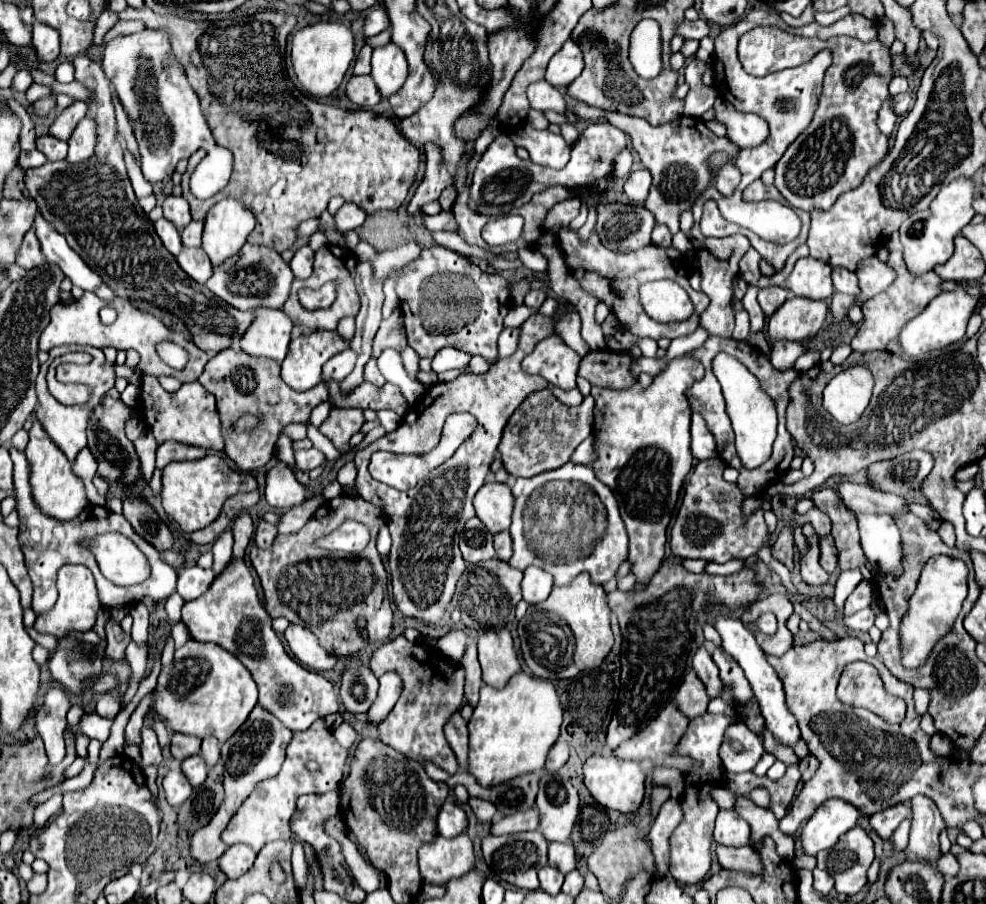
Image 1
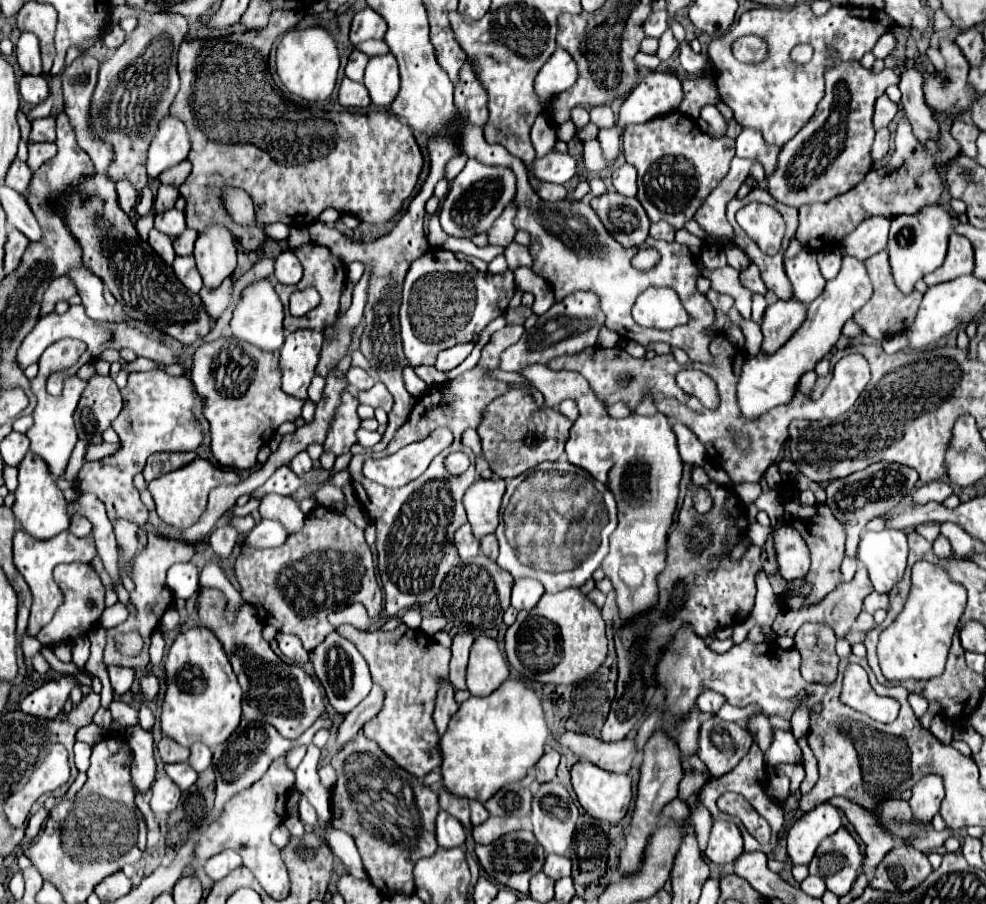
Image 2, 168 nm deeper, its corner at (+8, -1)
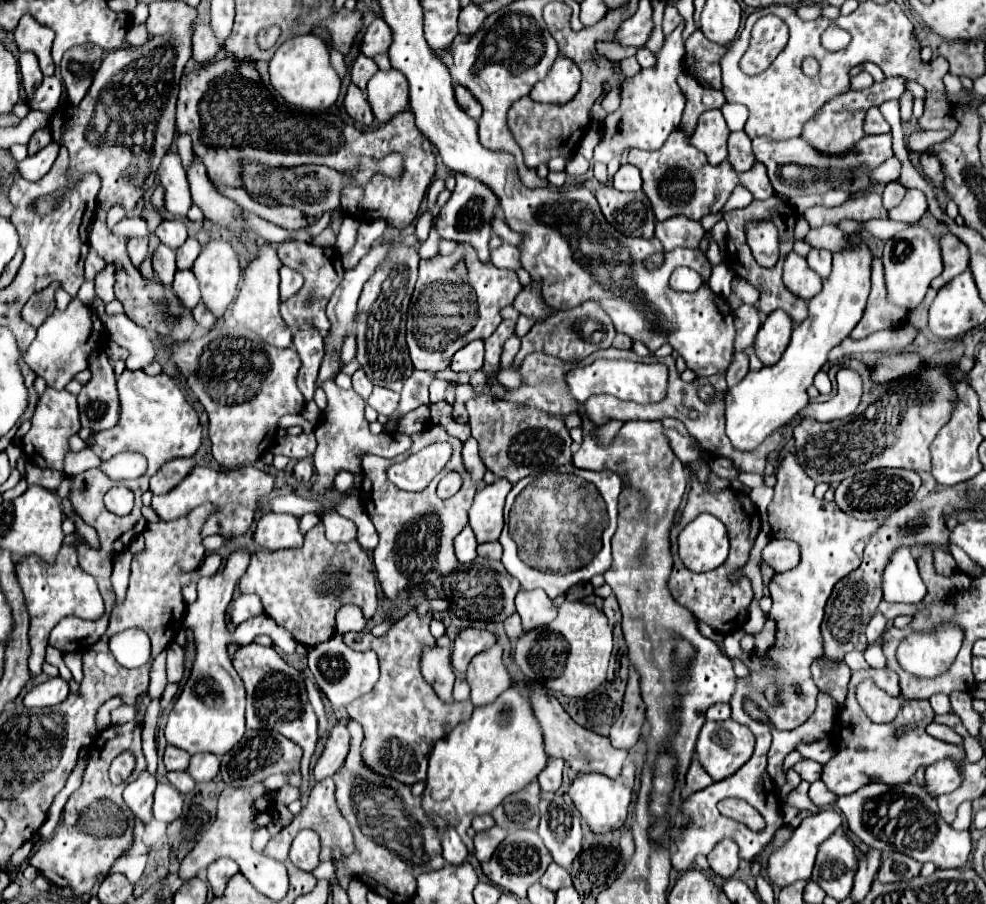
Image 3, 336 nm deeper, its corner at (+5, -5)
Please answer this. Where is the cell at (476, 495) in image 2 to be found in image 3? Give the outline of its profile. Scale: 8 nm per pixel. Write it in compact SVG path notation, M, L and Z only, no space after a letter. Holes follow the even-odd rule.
M497 478L493 484L483 486L473 500L469 510L469 526L475 532L477 542L493 542L499 538L503 528L503 506L511 484Z

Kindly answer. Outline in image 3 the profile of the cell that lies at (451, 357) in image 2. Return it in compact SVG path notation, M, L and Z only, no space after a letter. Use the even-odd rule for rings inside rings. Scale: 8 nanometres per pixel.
M475 340L475 342L463 346L461 350L457 350L457 354L451 358L449 370L475 372L481 366L483 366L483 340Z

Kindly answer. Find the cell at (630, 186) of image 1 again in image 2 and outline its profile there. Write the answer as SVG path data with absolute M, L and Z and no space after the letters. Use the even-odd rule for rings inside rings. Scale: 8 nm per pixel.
M622 164L612 172L612 184L616 192L624 196L636 196L636 168L630 164Z

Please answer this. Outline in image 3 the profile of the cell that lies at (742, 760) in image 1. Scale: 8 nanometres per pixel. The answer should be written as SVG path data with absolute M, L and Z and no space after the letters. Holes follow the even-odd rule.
M729 718L723 722L705 722L699 732L695 750L697 750L697 758L701 766L709 772L709 776L715 782L719 782L733 776L751 758L753 746L755 746L755 736L751 734L751 730L747 726L737 724L733 718Z

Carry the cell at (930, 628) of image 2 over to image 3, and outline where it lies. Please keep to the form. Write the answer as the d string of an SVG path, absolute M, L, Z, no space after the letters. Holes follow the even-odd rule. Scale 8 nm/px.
M951 620L941 622L933 630L909 634L897 648L897 662L905 672L909 672L917 678L937 678L945 670L949 670L949 666L953 664L953 660L961 648L961 642L963 642L963 628Z

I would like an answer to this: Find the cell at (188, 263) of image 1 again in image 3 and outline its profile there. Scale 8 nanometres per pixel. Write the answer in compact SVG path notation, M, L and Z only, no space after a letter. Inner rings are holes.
M177 270L173 290L175 290L175 294L179 294L179 300L183 302L183 306L187 306L191 310L193 310L193 306L197 306L201 302L199 282L191 270Z

